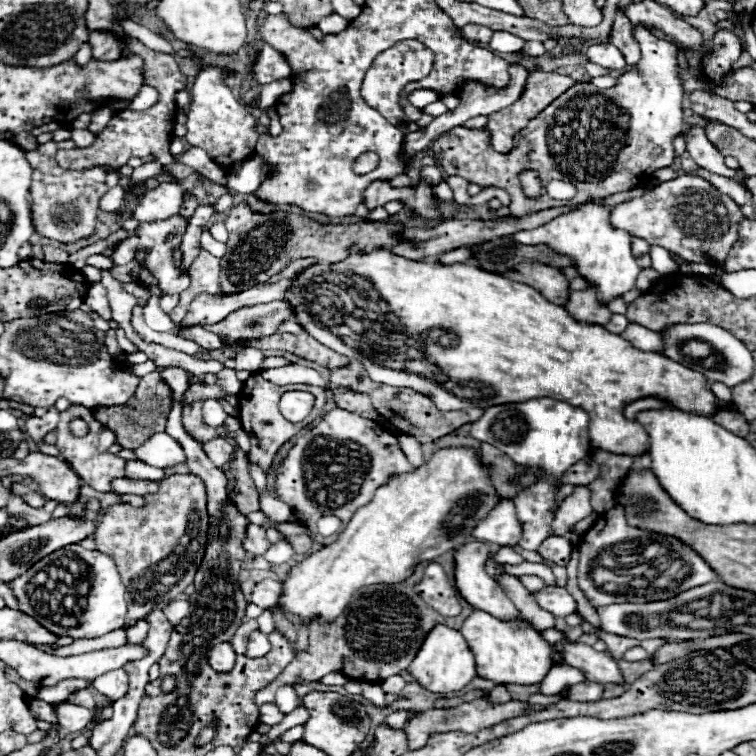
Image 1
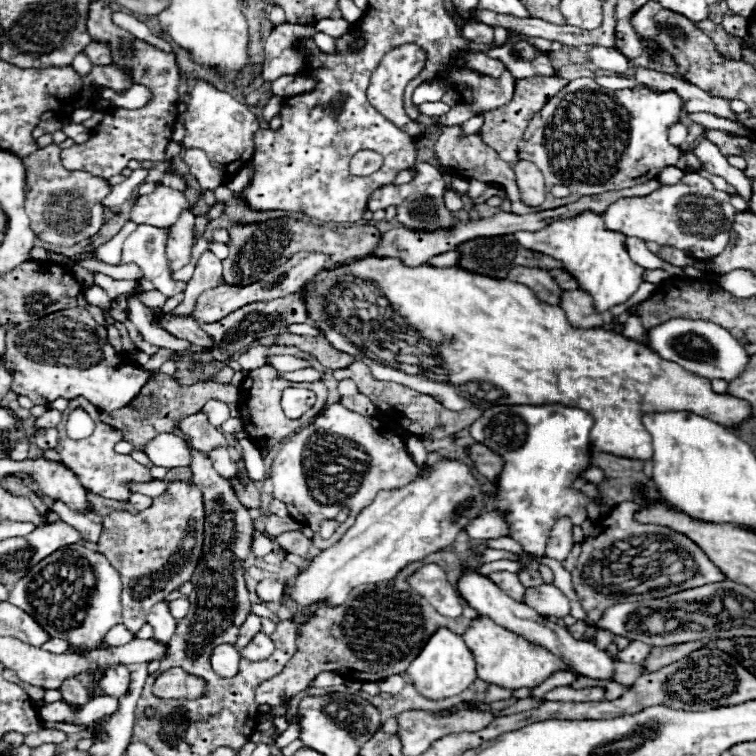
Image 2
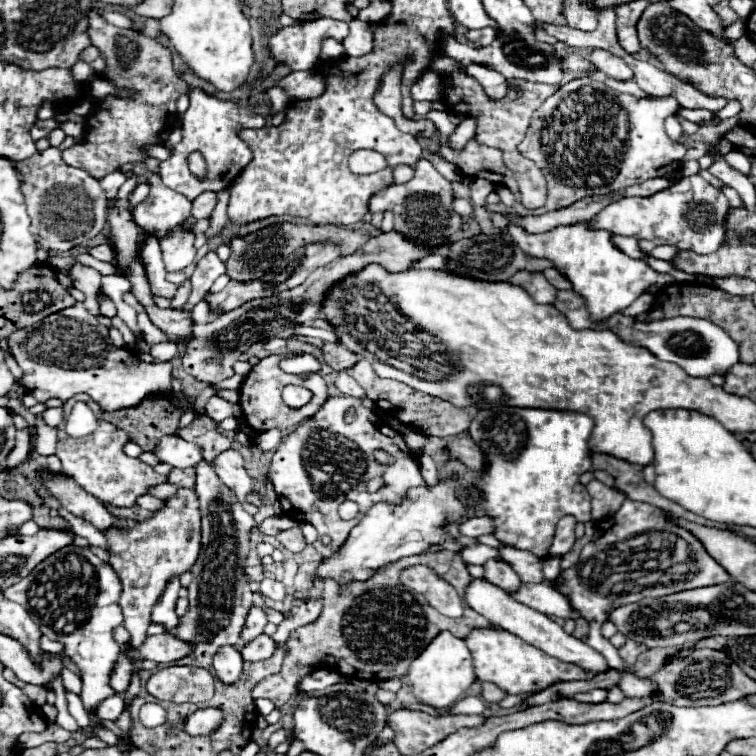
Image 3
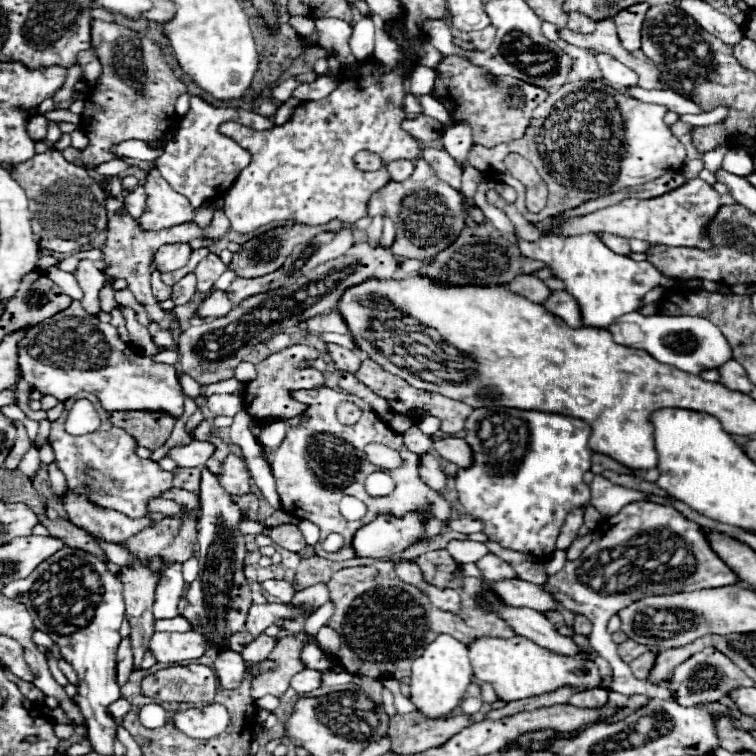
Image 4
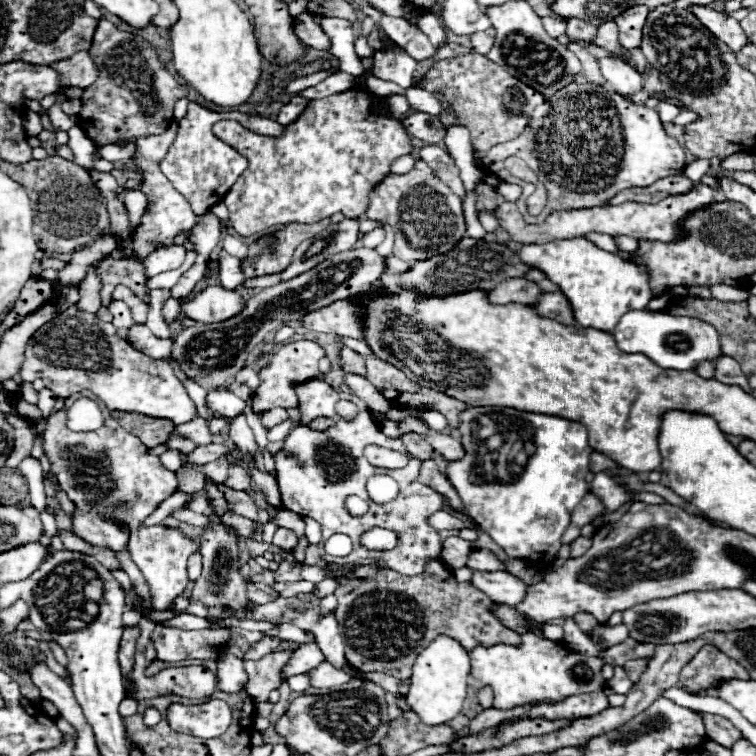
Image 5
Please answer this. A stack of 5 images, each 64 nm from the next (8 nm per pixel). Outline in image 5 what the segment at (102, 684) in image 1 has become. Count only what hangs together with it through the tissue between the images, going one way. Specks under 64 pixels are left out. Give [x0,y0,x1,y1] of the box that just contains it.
[118,628,138,678]

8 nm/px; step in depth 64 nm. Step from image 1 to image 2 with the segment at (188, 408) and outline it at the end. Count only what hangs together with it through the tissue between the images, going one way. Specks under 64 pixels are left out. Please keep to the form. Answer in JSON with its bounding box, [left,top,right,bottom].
[180,412,228,454]

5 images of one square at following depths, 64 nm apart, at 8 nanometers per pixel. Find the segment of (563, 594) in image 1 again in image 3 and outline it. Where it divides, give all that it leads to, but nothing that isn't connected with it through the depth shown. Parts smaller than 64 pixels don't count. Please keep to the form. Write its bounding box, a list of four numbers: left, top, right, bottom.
[512,584,574,618]

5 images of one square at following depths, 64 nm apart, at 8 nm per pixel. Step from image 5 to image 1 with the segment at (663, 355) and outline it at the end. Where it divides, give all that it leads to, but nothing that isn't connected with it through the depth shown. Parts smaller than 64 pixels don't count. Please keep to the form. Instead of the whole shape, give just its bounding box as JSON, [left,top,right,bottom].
[662,324,754,388]

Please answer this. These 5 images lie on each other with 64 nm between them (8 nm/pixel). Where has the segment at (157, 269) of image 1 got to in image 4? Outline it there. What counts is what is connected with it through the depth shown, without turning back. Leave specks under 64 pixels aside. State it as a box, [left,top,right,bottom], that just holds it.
[150,268,172,302]

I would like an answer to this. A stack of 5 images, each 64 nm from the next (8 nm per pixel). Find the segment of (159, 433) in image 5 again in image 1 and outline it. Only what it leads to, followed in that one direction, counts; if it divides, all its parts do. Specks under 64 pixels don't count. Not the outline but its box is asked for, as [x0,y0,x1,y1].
[94,372,228,450]

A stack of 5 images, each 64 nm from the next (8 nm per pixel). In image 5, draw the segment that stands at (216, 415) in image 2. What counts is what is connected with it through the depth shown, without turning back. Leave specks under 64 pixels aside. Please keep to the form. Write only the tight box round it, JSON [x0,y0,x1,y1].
[206,390,246,418]

